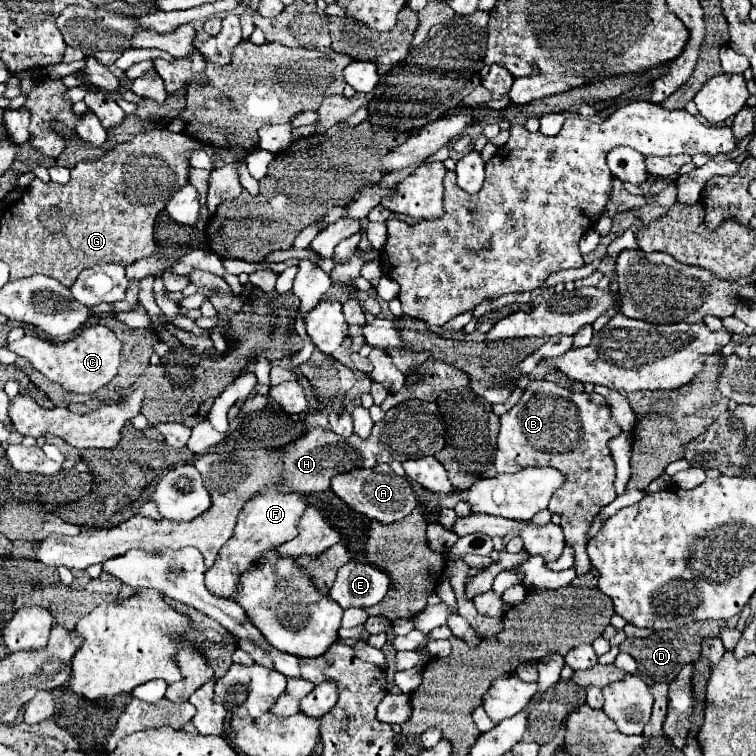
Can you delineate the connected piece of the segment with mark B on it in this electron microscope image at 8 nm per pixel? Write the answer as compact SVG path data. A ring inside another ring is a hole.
M531 379L519 403L501 415L501 431L497 439L499 451L495 457L495 469L499 473L517 473L523 467L555 467L571 475L551 497L549 509L563 515L561 527L567 543L575 547L577 575L591 569L585 545L593 517L603 505L617 497L613 489L615 463L607 441L619 431L621 429L613 423L613 419L607 417L607 403L601 395L569 393L557 383L549 383L545 379Z

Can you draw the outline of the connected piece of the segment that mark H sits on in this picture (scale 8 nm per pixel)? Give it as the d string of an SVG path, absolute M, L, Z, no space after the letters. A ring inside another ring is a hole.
M417 399L403 401L401 405L389 409L385 417L373 425L367 439L361 439L355 433L349 437L337 437L335 433L331 433L329 441L323 441L323 437L315 433L317 431L309 431L293 443L285 445L283 449L235 449L231 453L197 455L194 466L201 473L205 487L209 489L213 505L209 507L209 513L203 513L189 523L173 523L165 519L153 521L141 515L133 515L121 525L111 529L97 529L93 535L51 535L41 543L35 557L49 567L65 565L67 569L85 569L93 563L103 563L111 557L125 555L129 549L165 551L193 545L203 553L205 565L211 567L221 545L231 537L237 515L245 501L251 499L265 485L277 483L277 477L281 477L281 483L285 481L289 489L293 487L307 493L325 493L331 489L331 479L337 473L347 473L359 467L373 467L375 463L391 463L395 459L421 459L427 455L435 455L445 445L445 425L437 405Z

